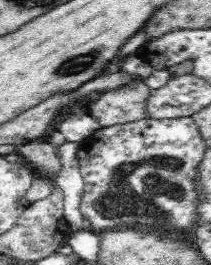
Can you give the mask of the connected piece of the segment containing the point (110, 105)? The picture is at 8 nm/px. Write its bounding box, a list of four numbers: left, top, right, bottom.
[89,80,152,128]

